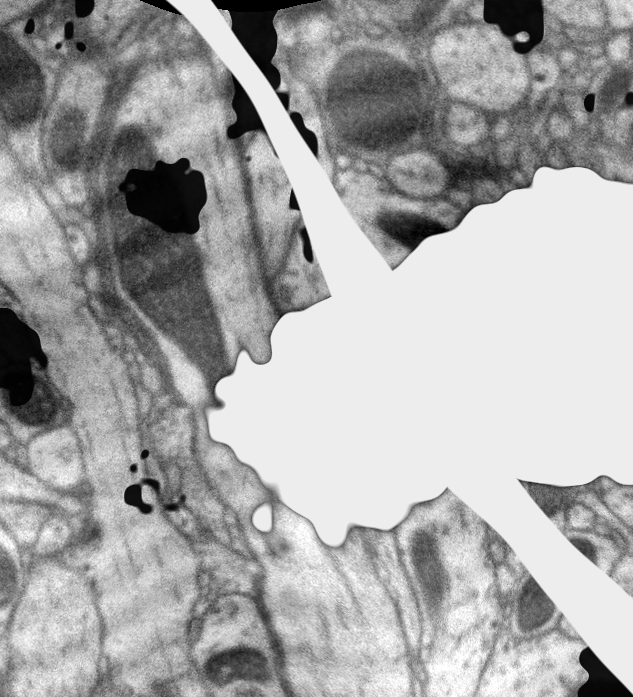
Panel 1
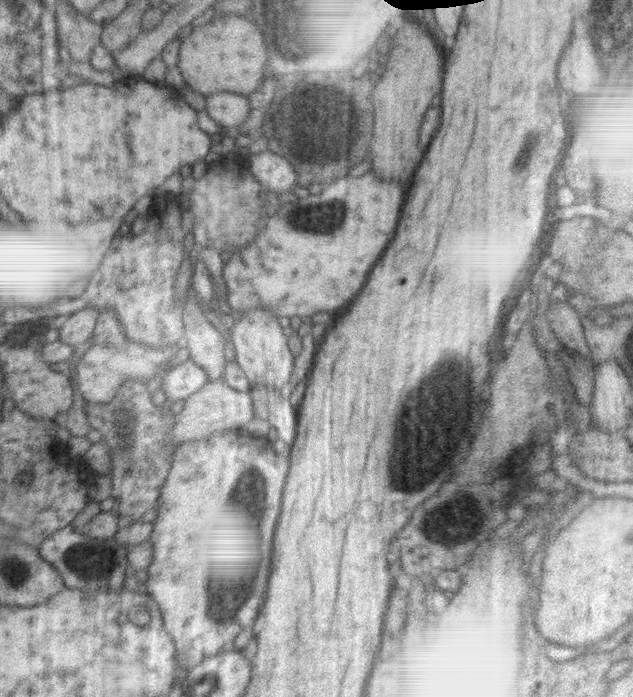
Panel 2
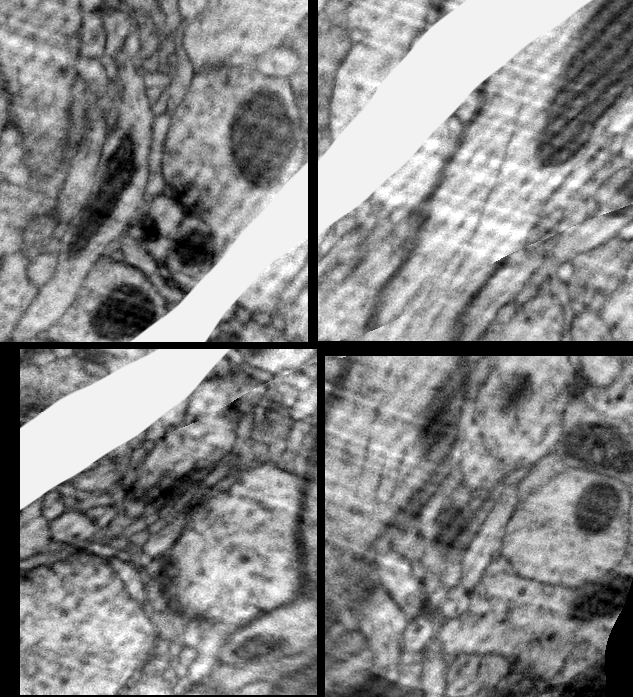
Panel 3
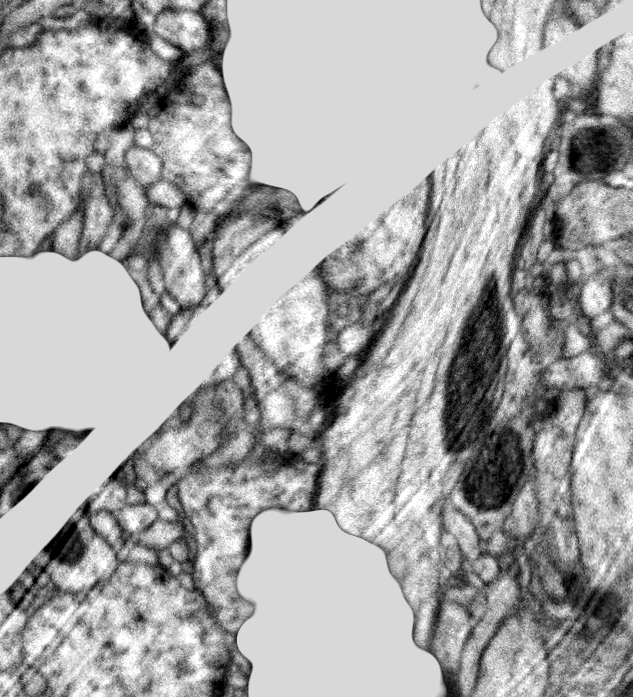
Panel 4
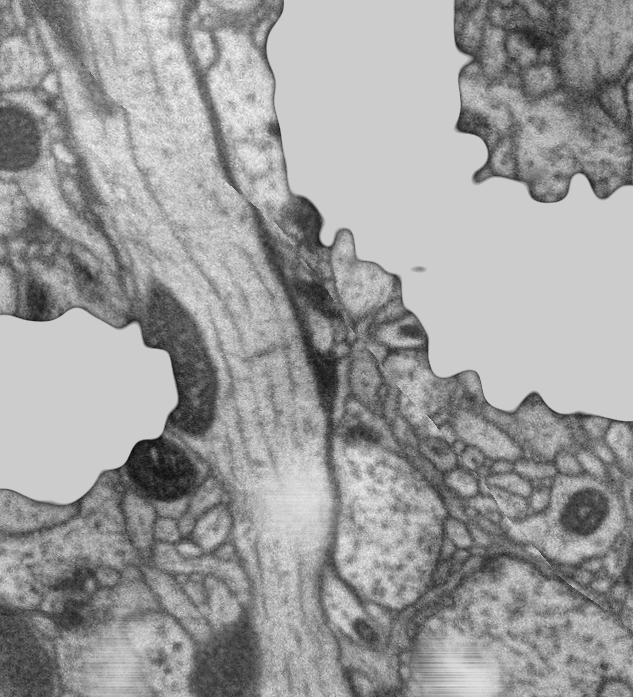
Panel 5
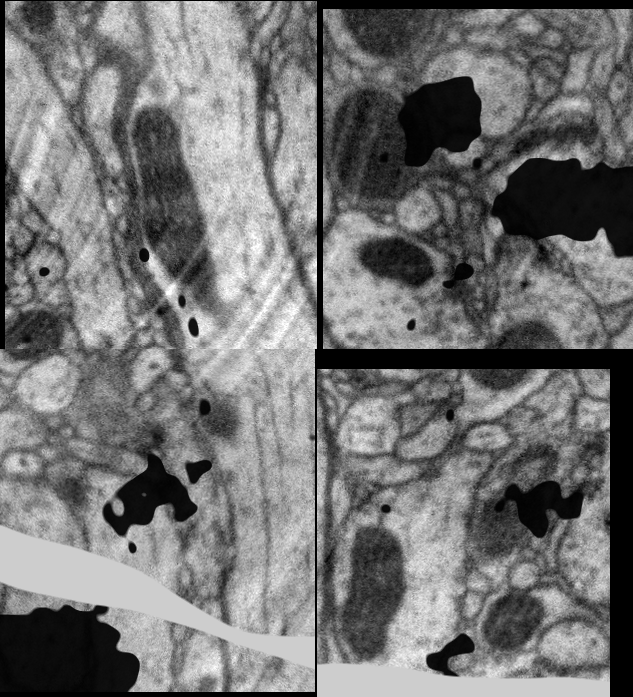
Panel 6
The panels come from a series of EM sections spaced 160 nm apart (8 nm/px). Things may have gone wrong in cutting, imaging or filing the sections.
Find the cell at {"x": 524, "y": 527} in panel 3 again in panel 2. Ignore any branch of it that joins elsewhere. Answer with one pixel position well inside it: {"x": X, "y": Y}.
{"x": 593, "y": 581}

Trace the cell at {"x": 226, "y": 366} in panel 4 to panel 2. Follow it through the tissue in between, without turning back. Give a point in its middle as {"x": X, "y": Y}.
{"x": 182, "y": 380}

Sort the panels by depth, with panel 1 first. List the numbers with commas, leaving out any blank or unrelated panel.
1, 6, 2, 4, 5, 3

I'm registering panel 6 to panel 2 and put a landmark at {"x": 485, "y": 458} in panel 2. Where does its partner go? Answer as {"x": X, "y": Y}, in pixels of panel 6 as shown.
{"x": 162, "y": 425}

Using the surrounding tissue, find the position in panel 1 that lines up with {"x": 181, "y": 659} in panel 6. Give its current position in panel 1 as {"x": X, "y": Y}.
{"x": 207, "y": 631}

